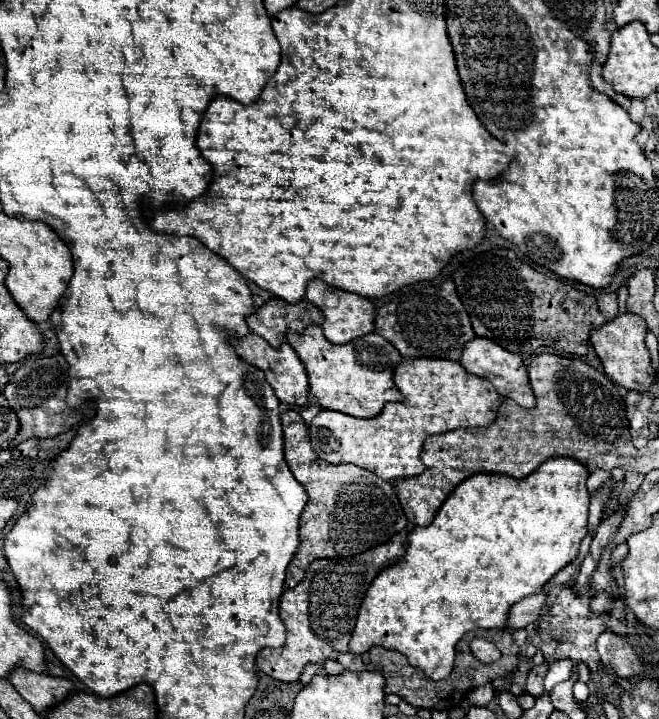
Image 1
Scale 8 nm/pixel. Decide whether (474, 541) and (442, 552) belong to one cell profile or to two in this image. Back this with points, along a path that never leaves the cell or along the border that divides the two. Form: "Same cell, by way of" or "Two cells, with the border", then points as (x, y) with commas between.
Same cell, by way of (458, 553)

